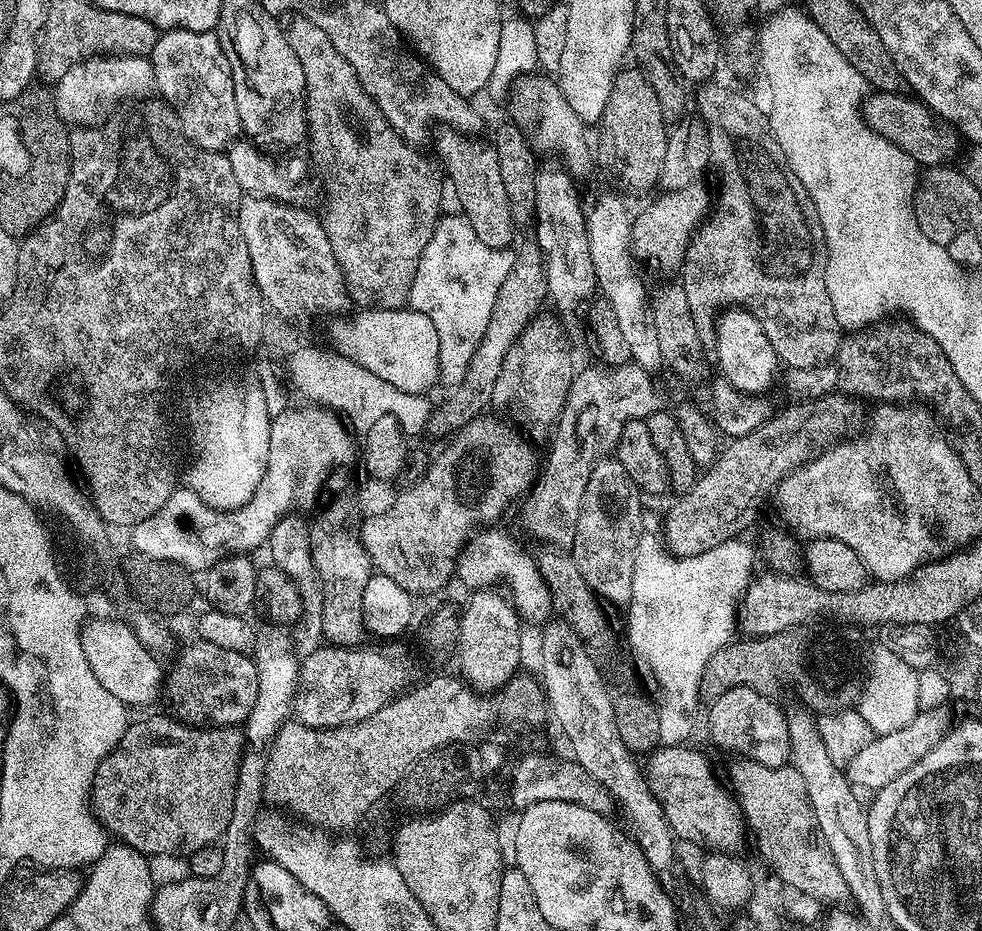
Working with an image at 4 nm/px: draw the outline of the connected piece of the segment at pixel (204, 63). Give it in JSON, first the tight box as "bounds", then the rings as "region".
{"bounds":[150,28,242,152],"region":[[[181,28],[165,31],[150,59],[159,99],[176,111],[182,130],[199,148],[224,152],[242,129],[238,102],[234,102],[232,67],[215,31],[191,32]]]}

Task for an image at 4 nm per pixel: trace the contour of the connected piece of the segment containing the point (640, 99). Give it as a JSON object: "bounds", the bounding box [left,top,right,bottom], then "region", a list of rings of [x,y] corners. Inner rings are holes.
{"bounds":[598,67,669,192],"region":[[[625,67],[617,72],[614,78],[614,86],[610,90],[610,98],[606,102],[604,117],[600,119],[598,131],[600,131],[600,152],[598,148],[598,160],[608,168],[616,171],[616,176],[632,192],[648,192],[660,183],[662,174],[662,162],[666,158],[668,149],[669,129],[662,114],[662,106],[658,106],[658,98],[654,94],[654,86],[644,77],[639,67]]]}

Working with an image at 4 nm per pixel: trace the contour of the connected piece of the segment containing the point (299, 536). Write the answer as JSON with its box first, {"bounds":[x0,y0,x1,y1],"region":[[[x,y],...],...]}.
{"bounds":[266,514,324,659],"region":[[[300,514],[284,516],[274,526],[274,530],[270,530],[268,535],[268,543],[266,552],[272,555],[271,563],[278,570],[282,570],[282,574],[286,574],[286,578],[290,578],[290,582],[294,582],[294,586],[298,586],[298,594],[302,602],[302,610],[300,618],[291,627],[292,645],[290,645],[293,655],[299,659],[304,659],[321,647],[323,643],[324,632],[322,630],[322,606],[324,605],[324,591],[322,590],[322,582],[318,570],[314,566],[314,558],[310,554],[310,534],[308,533],[309,521]]]}

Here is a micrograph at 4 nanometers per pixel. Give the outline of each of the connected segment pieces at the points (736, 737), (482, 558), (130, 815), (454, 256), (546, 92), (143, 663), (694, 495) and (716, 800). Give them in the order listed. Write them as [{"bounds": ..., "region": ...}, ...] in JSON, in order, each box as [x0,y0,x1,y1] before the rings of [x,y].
[{"bounds":[708,688,791,768],"region":[[[735,688],[734,690],[726,690],[726,694],[722,694],[716,700],[711,701],[710,707],[712,708],[708,712],[708,732],[712,735],[712,740],[720,748],[725,748],[728,752],[737,752],[735,755],[737,757],[743,758],[745,760],[752,760],[755,764],[761,764],[762,766],[770,766],[771,768],[777,768],[783,764],[789,763],[791,758],[791,746],[790,746],[790,735],[787,730],[787,718],[785,709],[780,709],[774,701],[771,700],[771,695],[759,692],[753,688]]]},{"bounds":[456,530,550,626],"region":[[[496,530],[481,531],[465,544],[456,566],[458,580],[461,580],[468,590],[492,590],[500,586],[496,584],[505,584],[509,588],[507,591],[510,593],[512,607],[521,621],[532,626],[543,625],[550,616],[550,593],[547,582],[540,573],[537,557],[523,552],[506,533],[492,531]]]},{"bounds":[92,715,246,858],"region":[[[167,715],[148,716],[145,720],[133,719],[129,723],[128,728],[122,734],[122,738],[114,746],[114,750],[110,754],[106,754],[106,758],[100,760],[98,770],[94,774],[92,810],[97,818],[100,819],[100,823],[104,825],[105,829],[113,837],[129,844],[134,850],[145,853],[152,858],[155,858],[155,856],[180,856],[180,858],[187,858],[194,850],[202,850],[202,846],[207,844],[216,844],[223,837],[234,810],[236,779],[240,773],[240,760],[244,757],[246,751],[246,736],[236,726],[193,726],[175,715]]]},{"bounds":[408,215,517,381],"region":[[[441,215],[436,223],[430,242],[426,242],[426,250],[422,250],[408,299],[409,305],[432,302],[431,318],[438,324],[438,334],[454,340],[450,348],[446,348],[452,350],[448,352],[452,356],[440,358],[444,377],[449,381],[457,381],[466,365],[466,330],[482,330],[482,326],[486,326],[494,308],[494,298],[498,298],[498,290],[502,282],[506,282],[506,274],[510,274],[517,257],[511,247],[491,248],[482,242],[465,216],[455,215]]]},{"bounds":[510,74,594,178],"region":[[[544,74],[522,75],[510,89],[511,100],[511,123],[523,130],[524,135],[528,137],[528,143],[537,153],[557,152],[564,159],[563,167],[573,178],[591,174],[594,152],[593,149],[592,152],[588,149],[588,140],[584,137],[586,126],[578,118],[578,114],[574,114],[570,102],[566,102],[560,85],[555,79]]]},{"bounds":[84,623,162,706],"region":[[[94,623],[84,633],[84,646],[87,648],[86,662],[90,662],[90,670],[94,670],[94,678],[98,678],[98,682],[102,682],[104,689],[110,690],[114,698],[118,698],[126,706],[152,704],[156,696],[158,700],[162,692],[162,674],[156,671],[158,662],[153,663],[148,656],[145,656],[144,649],[140,648],[128,629],[122,628],[120,624]]]},{"bounds":[664,390,860,558],"region":[[[833,390],[827,396],[816,399],[801,399],[798,402],[801,404],[792,404],[781,412],[779,409],[752,433],[733,439],[728,445],[725,443],[711,467],[697,475],[693,488],[677,499],[680,501],[676,504],[676,512],[670,513],[664,520],[664,540],[672,551],[671,555],[683,558],[706,554],[706,550],[714,550],[714,546],[722,546],[722,542],[743,537],[743,532],[759,518],[768,495],[771,492],[773,495],[779,489],[786,476],[795,468],[810,463],[824,449],[831,448],[833,444],[851,437],[857,431],[855,428],[860,424],[860,408],[851,399],[855,400],[840,390]]]},{"bounds":[646,744,746,854],"region":[[[684,744],[660,746],[657,747],[655,752],[651,753],[649,760],[652,761],[649,762],[648,768],[646,764],[646,775],[648,777],[648,785],[650,786],[650,790],[654,794],[654,798],[658,798],[658,802],[660,803],[660,805],[662,806],[662,810],[664,811],[664,817],[668,819],[669,826],[671,826],[673,833],[675,833],[675,835],[679,837],[679,839],[681,836],[681,838],[684,840],[701,840],[701,842],[704,843],[706,847],[708,847],[708,850],[726,852],[729,854],[739,853],[739,848],[742,847],[744,844],[744,834],[746,836],[746,823],[744,820],[744,813],[740,811],[740,806],[737,797],[733,795],[733,793],[729,791],[727,787],[725,787],[726,789],[724,789],[723,786],[720,785],[720,780],[718,777],[716,777],[716,772],[714,769],[712,769],[711,762],[708,761],[707,758],[704,757],[698,749],[688,747],[692,746],[685,746]]]}]

